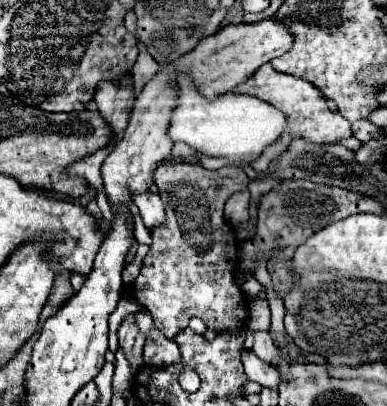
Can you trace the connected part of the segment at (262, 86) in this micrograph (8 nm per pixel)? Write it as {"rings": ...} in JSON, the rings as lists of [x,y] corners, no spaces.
{"rings":[[[270,63],[262,65],[248,81],[244,81],[242,85],[234,87],[232,93],[242,93],[242,95],[252,95],[252,97],[258,97],[270,105],[274,105],[276,109],[280,109],[286,119],[288,119],[288,127],[286,131],[280,135],[280,139],[276,143],[272,143],[270,147],[266,147],[262,151],[262,155],[258,159],[252,161],[252,167],[256,171],[266,171],[270,161],[274,157],[278,157],[282,151],[286,151],[286,147],[290,145],[292,139],[298,139],[298,137],[304,137],[304,139],[310,139],[312,143],[336,143],[340,139],[346,139],[352,135],[350,131],[350,123],[340,115],[340,113],[332,113],[326,105],[326,97],[312,85],[312,83],[306,83],[304,79],[298,79],[298,77],[292,77],[292,75],[286,75],[286,73],[280,73],[276,71]]]}

